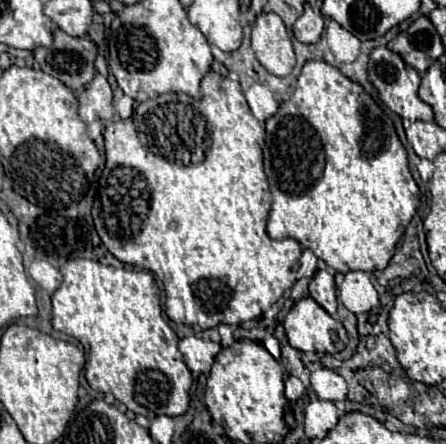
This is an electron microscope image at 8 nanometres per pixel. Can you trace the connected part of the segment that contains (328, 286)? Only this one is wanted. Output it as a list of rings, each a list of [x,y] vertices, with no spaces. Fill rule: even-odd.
[[[319,269],[311,283],[309,283],[309,295],[329,313],[335,315],[337,313],[337,297],[335,297],[335,279],[331,273],[327,273],[327,269]]]

